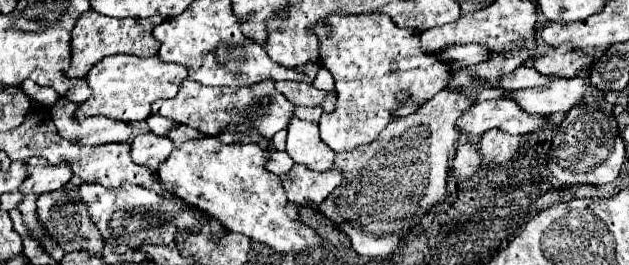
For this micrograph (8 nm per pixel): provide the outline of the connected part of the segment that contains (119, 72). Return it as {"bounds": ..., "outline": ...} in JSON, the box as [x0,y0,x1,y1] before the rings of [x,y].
{"bounds":[74,55,188,121],"outline":[[[106,55],[104,59],[100,59],[86,75],[86,83],[88,87],[92,89],[92,97],[84,103],[78,105],[76,109],[76,115],[74,119],[80,121],[88,115],[106,115],[106,117],[112,117],[112,119],[120,119],[120,121],[138,121],[138,119],[146,119],[150,117],[150,107],[156,99],[170,99],[178,93],[178,87],[180,87],[180,81],[188,77],[188,71],[186,67],[178,65],[178,63],[164,63],[160,61],[158,57],[138,57],[138,55]]]}

